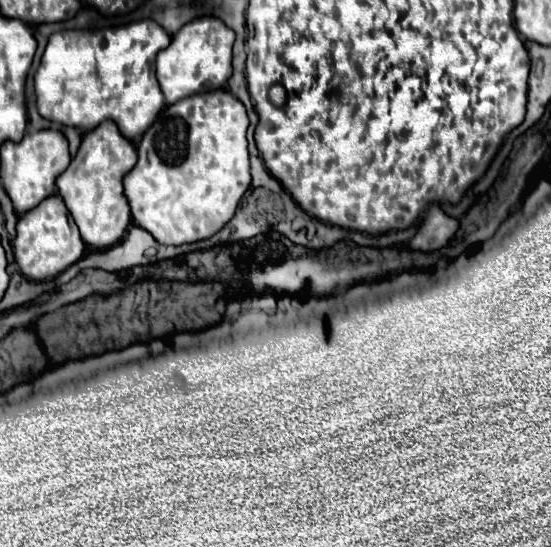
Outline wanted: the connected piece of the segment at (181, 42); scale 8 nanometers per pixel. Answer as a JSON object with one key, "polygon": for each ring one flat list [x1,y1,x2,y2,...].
{"polygon":[[195,18,187,22,171,40,167,48,163,48,157,56,157,80,165,94,167,104,175,104,177,100,223,88,231,76,231,46,235,40,235,32,227,28,219,18]]}

